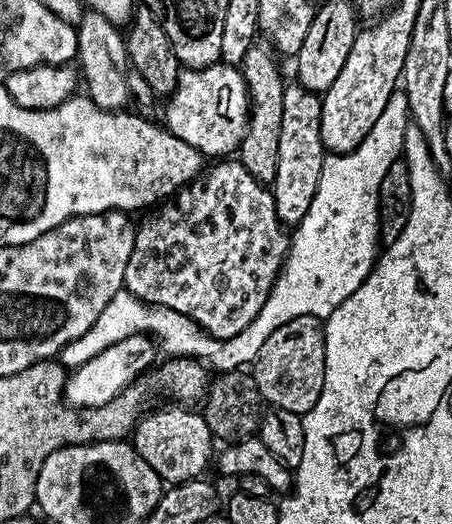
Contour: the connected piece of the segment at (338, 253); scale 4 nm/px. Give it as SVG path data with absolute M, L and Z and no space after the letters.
M396 91L391 94L389 103L385 103L385 111L381 111L381 119L373 123L373 131L365 135L365 139L353 151L348 153L332 153L324 156L321 167L321 183L317 183L317 195L313 195L313 203L309 203L309 211L305 211L305 219L301 219L299 225L294 226L289 237L289 248L287 257L283 261L283 267L275 277L275 282L271 284L269 295L265 299L265 307L257 311L257 319L232 337L216 339L208 337L199 324L191 321L185 315L173 311L169 307L151 305L148 301L142 301L132 295L127 289L121 288L109 303L105 303L105 311L97 315L97 323L89 327L83 335L77 335L57 354L60 365L68 370L73 370L79 365L89 363L93 355L101 355L105 347L113 347L113 343L121 343L121 339L129 339L133 335L142 333L150 335L157 342L158 348L167 352L168 358L173 357L194 357L203 362L204 365L215 371L239 371L250 366L254 362L257 351L261 351L261 343L277 331L277 327L285 327L289 319L297 319L301 315L313 315L320 319L326 319L334 309L341 307L361 283L371 273L376 260L381 252L381 202L379 192L381 191L381 179L385 179L385 171L394 161L400 160L403 152L403 140L408 125L412 124L413 118L409 99L406 93Z

